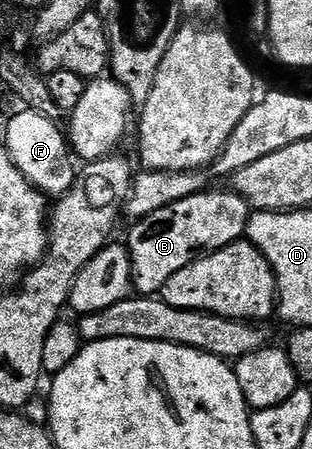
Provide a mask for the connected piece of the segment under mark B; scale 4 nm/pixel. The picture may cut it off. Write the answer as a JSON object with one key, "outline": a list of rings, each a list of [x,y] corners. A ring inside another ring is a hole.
{"outline":[[[207,188],[137,219],[130,230],[130,239],[124,242],[130,252],[133,289],[142,296],[157,295],[180,268],[211,250],[239,241],[246,233],[251,213],[250,206],[233,189]]]}

